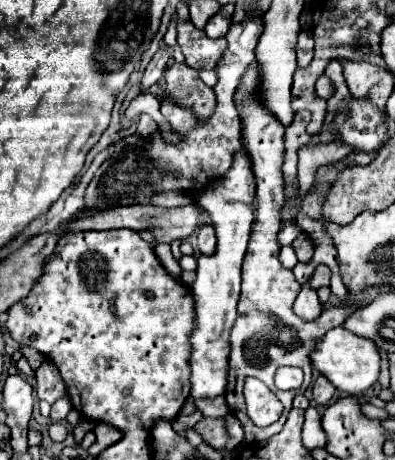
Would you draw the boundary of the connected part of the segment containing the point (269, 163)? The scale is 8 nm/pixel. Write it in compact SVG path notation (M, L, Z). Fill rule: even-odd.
M251 63L249 69L245 71L245 77L241 77L241 85L237 87L237 97L235 97L235 105L241 117L241 141L243 147L247 149L247 155L251 159L251 169L255 175L255 183L257 183L257 223L253 227L251 233L251 241L243 259L243 283L241 283L241 297L239 297L239 315L237 321L233 325L231 331L231 355L229 355L229 383L227 383L227 391L225 391L225 399L227 405L231 409L231 413L241 421L243 429L245 429L245 443L253 443L253 441L265 441L271 435L275 435L277 431L281 431L289 411L291 411L291 401L295 395L305 393L305 389L311 383L311 361L309 361L309 353L313 351L313 345L317 345L317 341L333 327L343 325L343 321L355 311L355 305L339 305L339 307L329 307L323 311L323 315L319 315L315 321L303 321L299 319L291 305L297 297L297 293L301 291L301 285L295 281L293 271L281 267L277 255L279 255L279 245L277 245L277 231L281 225L281 217L279 217L279 209L285 201L285 183L283 183L283 173L281 173L281 165L283 165L283 153L285 153L285 127L281 125L281 121L277 121L277 117L273 117L273 113L269 113L269 109L265 107L261 95L259 95L259 65ZM269 313L277 313L279 315L279 323L275 327L273 321L269 321ZM283 365L291 365L291 367L299 367L305 375L305 381L299 389L293 391L281 391L273 385L273 377L275 371ZM245 377L257 377L261 379L283 403L283 415L279 417L279 421L275 421L269 427L257 427L245 413L245 397L243 397L243 381Z

